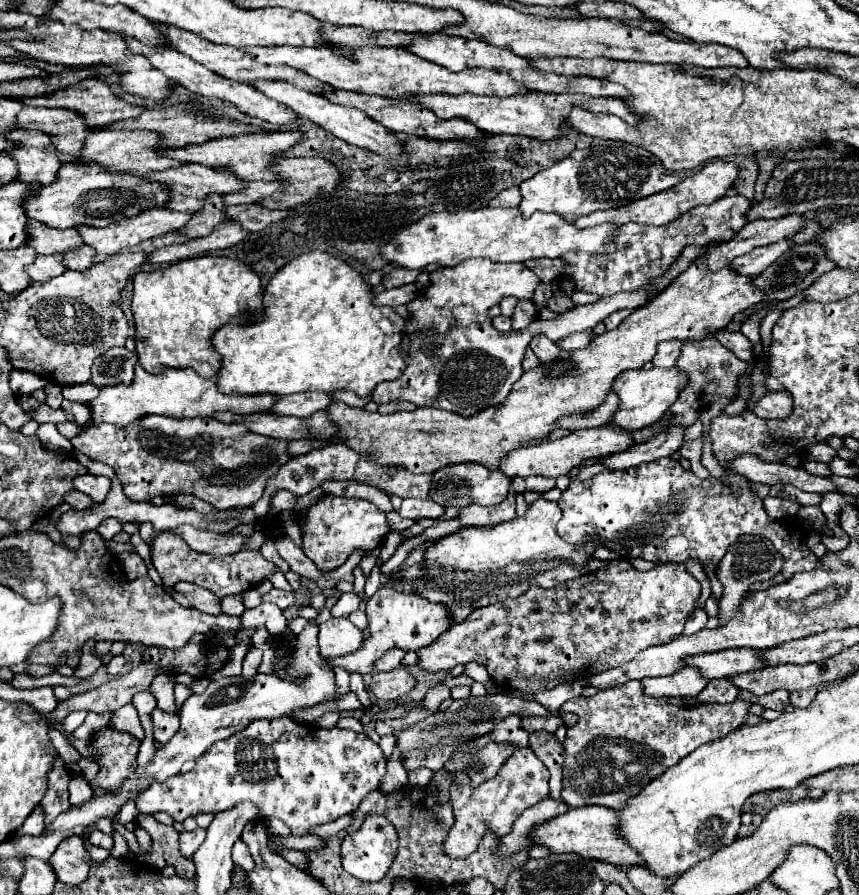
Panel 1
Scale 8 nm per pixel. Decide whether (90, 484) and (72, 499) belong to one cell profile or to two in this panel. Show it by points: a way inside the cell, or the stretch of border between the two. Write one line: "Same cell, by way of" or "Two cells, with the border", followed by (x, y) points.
Two cells, with the border (73, 488), (76, 488), (78, 491), (81, 491), (86, 495), (89, 495), (89, 498), (92, 498), (97, 504)

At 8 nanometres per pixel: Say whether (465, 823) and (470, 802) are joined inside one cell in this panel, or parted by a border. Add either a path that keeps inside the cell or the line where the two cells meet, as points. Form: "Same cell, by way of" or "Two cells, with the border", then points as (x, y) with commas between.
Same cell, by way of (466, 813)

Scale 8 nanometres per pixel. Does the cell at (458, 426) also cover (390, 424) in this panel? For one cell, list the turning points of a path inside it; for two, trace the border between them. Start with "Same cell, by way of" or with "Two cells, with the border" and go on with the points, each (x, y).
Same cell, by way of (405, 425)

